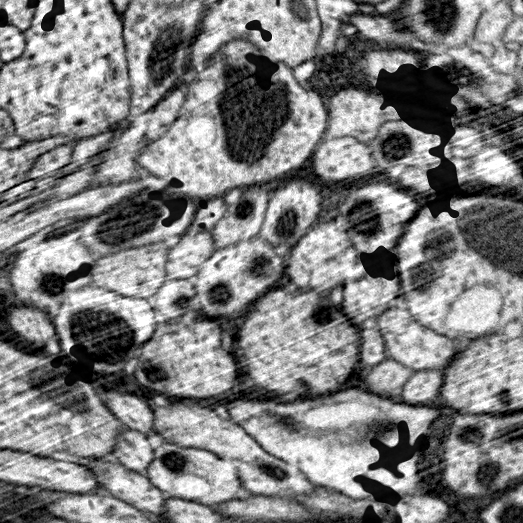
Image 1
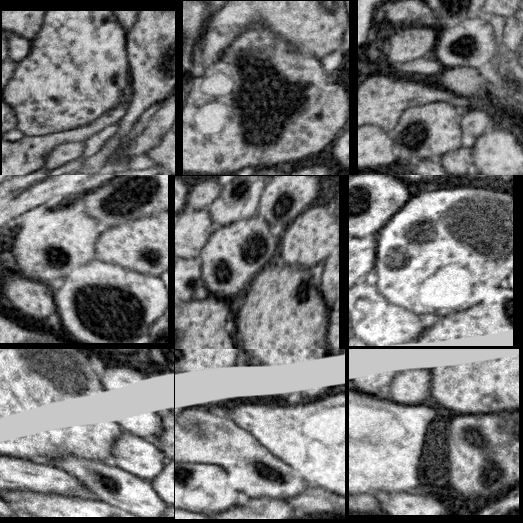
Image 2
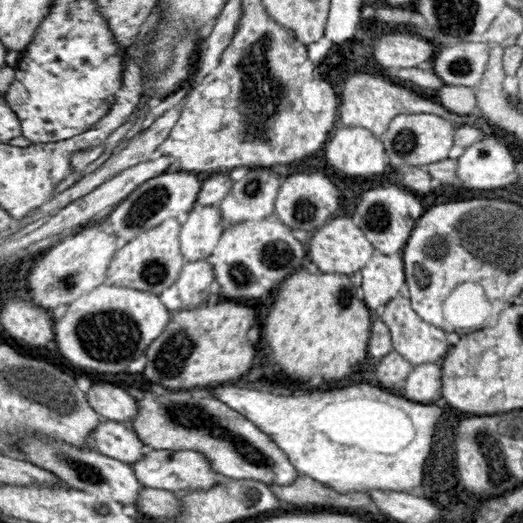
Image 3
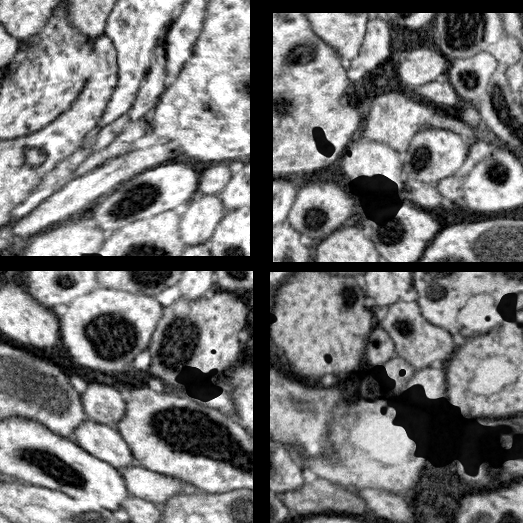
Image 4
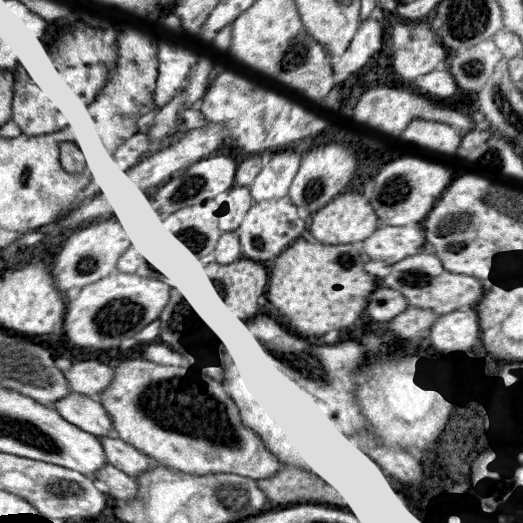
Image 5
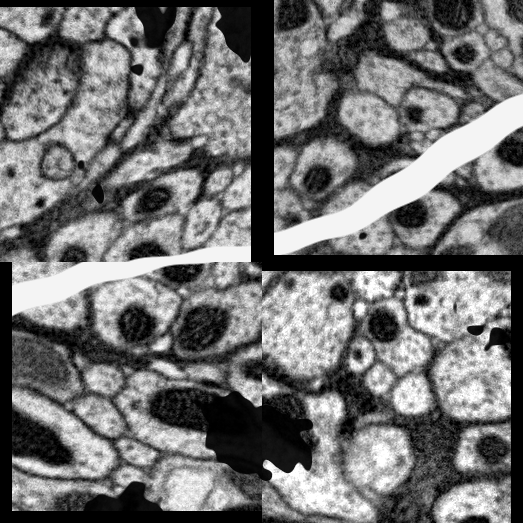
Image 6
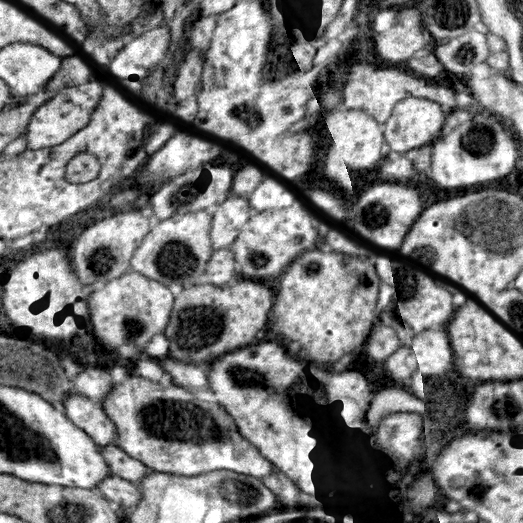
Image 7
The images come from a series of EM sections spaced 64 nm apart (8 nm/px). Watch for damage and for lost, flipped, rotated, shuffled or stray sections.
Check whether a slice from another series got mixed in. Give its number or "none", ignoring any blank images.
none

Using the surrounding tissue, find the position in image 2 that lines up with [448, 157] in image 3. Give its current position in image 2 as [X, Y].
[459, 145]

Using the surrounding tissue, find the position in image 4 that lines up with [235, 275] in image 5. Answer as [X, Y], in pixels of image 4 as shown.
[211, 307]

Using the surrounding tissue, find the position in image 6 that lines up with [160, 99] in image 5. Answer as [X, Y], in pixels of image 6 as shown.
[127, 115]

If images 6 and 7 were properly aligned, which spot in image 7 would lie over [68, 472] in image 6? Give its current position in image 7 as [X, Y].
[67, 480]

